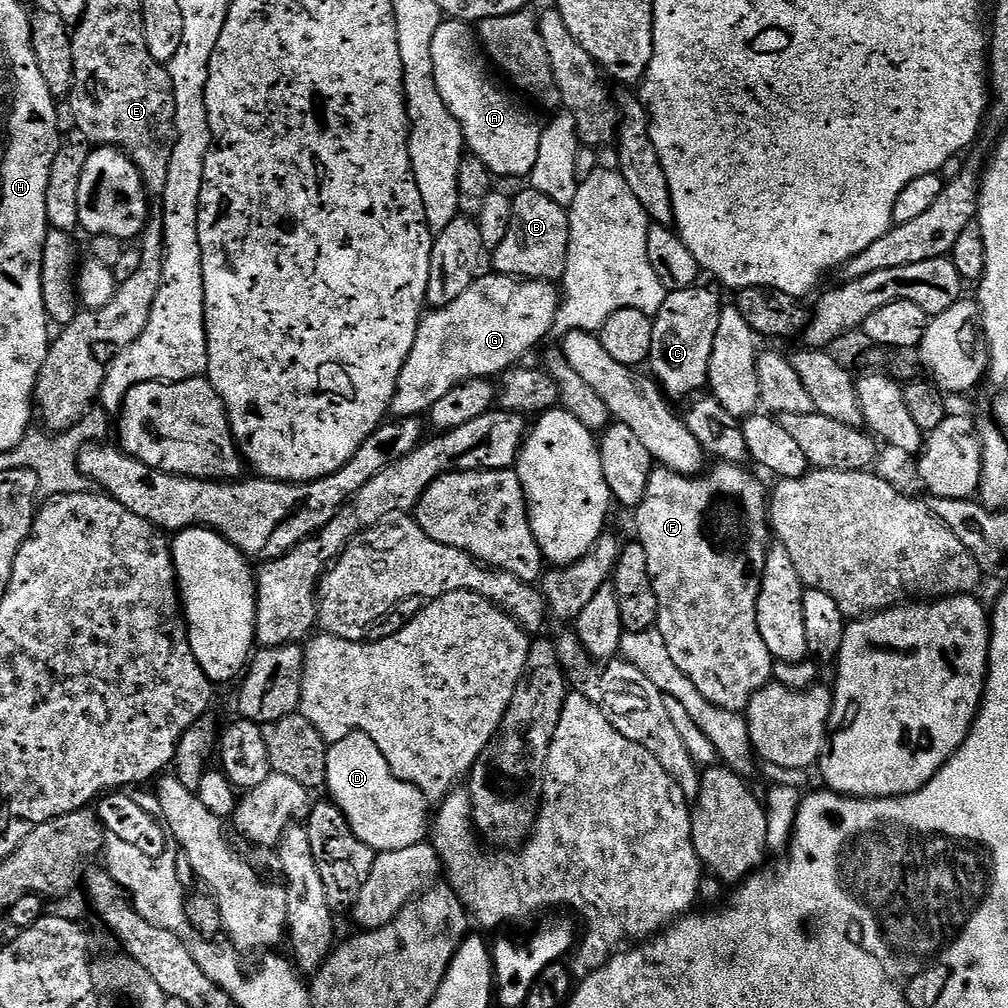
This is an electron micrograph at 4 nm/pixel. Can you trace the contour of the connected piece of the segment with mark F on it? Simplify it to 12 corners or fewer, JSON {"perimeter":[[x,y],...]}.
{"perimeter":[[657,467],[635,508],[663,651],[722,710],[772,680],[770,496]]}

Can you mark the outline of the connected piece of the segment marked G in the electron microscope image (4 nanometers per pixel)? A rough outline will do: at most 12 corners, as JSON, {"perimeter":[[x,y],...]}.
{"perimeter":[[477,276],[421,319],[390,409],[423,417],[555,329],[555,283]]}

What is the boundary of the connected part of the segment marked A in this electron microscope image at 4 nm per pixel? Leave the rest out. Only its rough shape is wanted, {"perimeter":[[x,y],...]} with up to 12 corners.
{"perimeter":[[473,25],[434,34],[438,94],[493,177],[528,178],[541,125]]}

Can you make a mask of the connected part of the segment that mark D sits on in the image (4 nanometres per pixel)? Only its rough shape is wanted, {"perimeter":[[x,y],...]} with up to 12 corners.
{"perimeter":[[374,740],[329,745],[327,793],[377,853],[423,843],[430,802]]}

